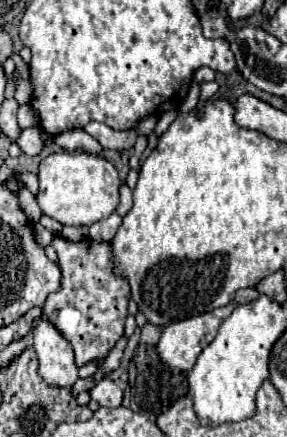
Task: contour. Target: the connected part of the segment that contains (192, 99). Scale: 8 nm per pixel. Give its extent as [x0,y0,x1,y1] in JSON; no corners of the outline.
[180,81,200,111]

